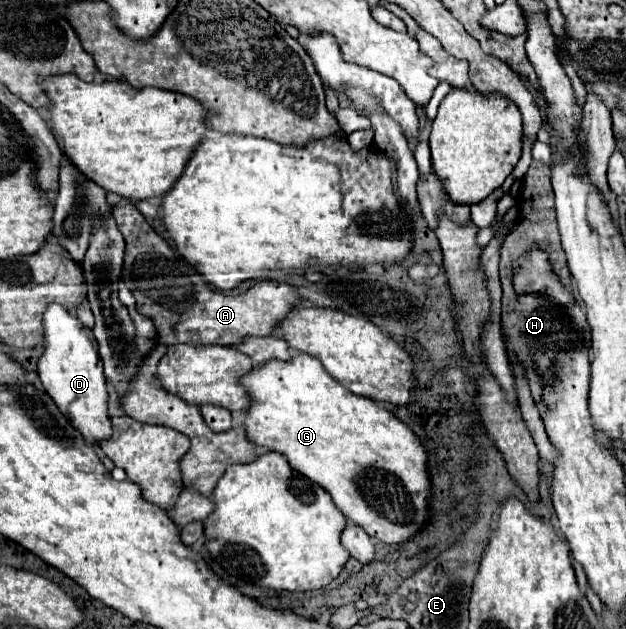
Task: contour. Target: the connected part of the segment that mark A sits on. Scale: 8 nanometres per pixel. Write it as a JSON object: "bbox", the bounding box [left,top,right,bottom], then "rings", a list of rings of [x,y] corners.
{"bbox":[138,281,300,345],"rings":[[[258,281],[246,293],[224,295],[220,291],[210,291],[208,301],[192,299],[190,307],[182,313],[170,311],[160,303],[142,299],[138,303],[138,311],[152,319],[158,339],[162,345],[234,345],[234,341],[242,341],[242,337],[264,337],[276,329],[280,317],[284,317],[294,305],[300,303],[300,297],[292,285],[276,283],[276,281]]]}

